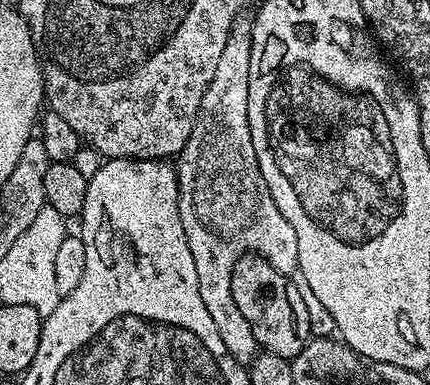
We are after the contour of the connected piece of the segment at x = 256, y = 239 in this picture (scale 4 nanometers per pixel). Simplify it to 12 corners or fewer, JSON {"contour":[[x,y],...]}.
{"contour":[[235,19],[176,161],[200,299],[232,359],[260,346],[230,294],[251,252],[298,268],[248,127]]}

